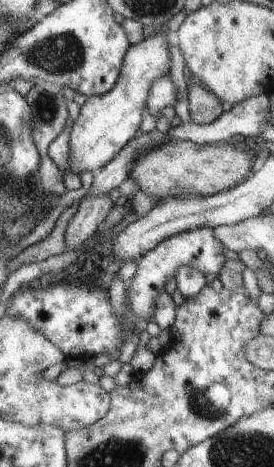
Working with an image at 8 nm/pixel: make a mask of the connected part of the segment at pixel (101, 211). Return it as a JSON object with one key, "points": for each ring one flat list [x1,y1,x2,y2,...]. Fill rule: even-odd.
{"points":[[108,193,86,195,79,204,79,209,71,218,65,232,67,250,82,248,83,242,105,221,115,204]]}

